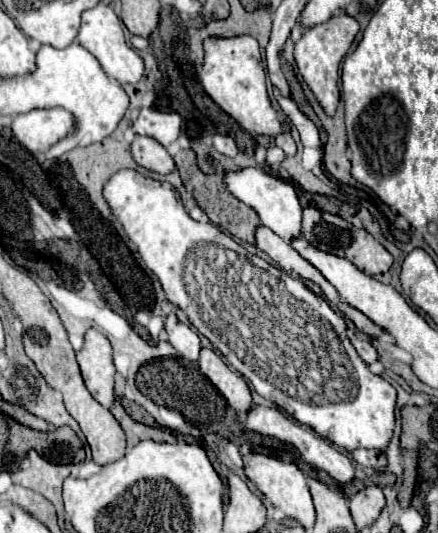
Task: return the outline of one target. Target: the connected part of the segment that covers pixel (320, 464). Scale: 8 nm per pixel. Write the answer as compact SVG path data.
M255 406L249 414L243 416L245 420L245 426L253 432L259 432L263 436L273 436L281 442L287 442L287 444L293 444L301 454L303 458L317 470L325 470L333 480L337 480L339 484L351 484L355 480L355 468L353 468L353 462L343 454L339 452L335 446L327 444L325 438L319 436L314 430L295 422L291 422L287 416L283 416L283 412L279 412L277 408L265 408L265 406Z

